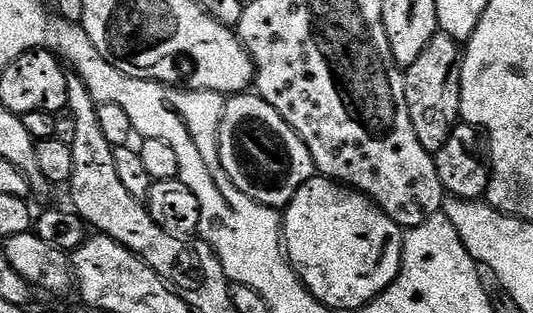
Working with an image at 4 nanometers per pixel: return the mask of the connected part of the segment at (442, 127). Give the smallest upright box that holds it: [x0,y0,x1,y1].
[404,31,462,154]

